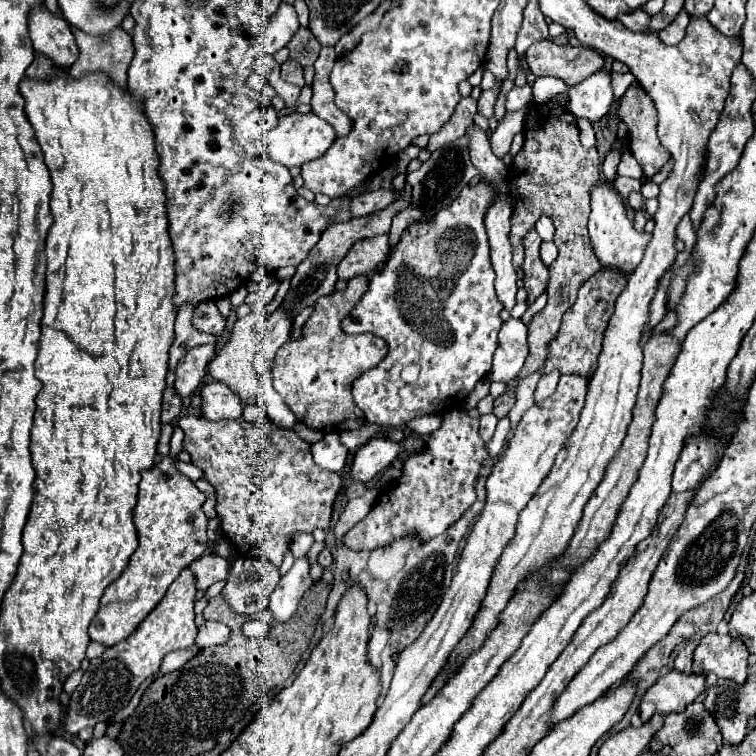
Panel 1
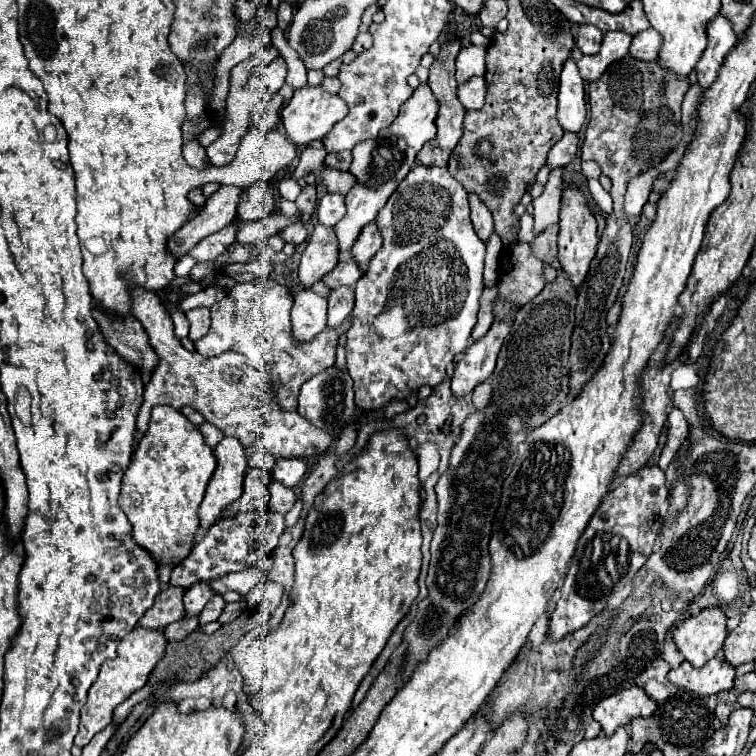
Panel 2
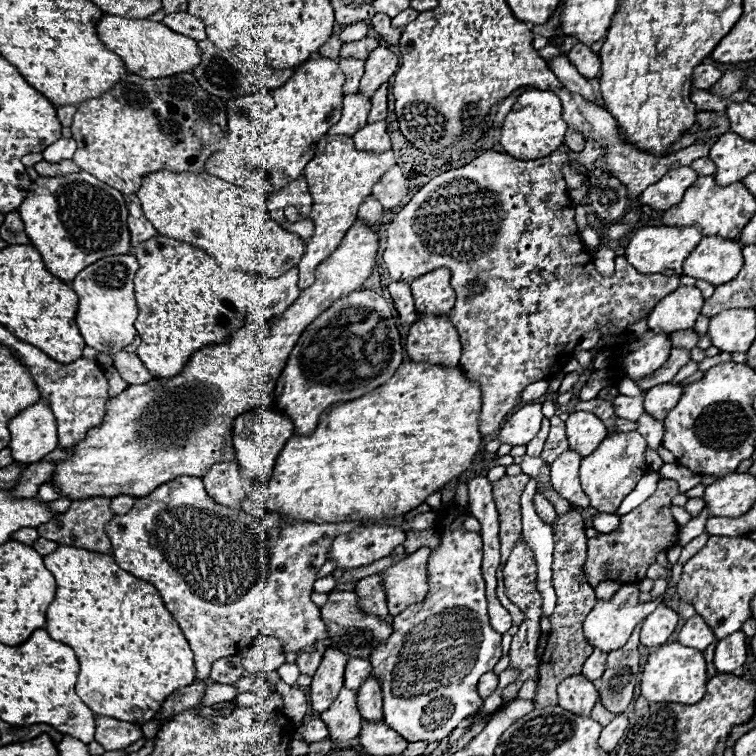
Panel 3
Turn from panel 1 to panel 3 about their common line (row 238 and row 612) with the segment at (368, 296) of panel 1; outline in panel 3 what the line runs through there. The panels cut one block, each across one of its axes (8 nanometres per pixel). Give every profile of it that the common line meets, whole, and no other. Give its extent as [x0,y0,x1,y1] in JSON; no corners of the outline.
[370,504,502,742]

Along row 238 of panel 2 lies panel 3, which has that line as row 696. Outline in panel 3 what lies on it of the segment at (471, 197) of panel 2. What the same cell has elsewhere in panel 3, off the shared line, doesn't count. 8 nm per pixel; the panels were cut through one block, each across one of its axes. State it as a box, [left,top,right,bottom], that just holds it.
[478,672,498,700]

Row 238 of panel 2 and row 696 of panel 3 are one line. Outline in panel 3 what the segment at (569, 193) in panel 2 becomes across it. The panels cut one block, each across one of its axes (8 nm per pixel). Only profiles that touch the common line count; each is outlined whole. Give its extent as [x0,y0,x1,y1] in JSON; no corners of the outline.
[558,676,598,716]

